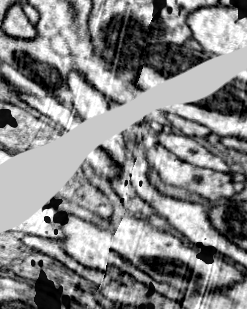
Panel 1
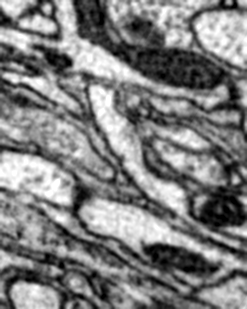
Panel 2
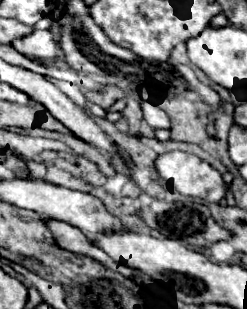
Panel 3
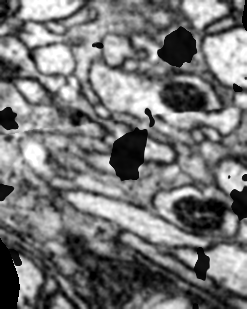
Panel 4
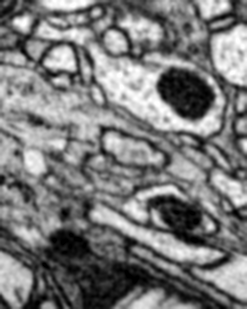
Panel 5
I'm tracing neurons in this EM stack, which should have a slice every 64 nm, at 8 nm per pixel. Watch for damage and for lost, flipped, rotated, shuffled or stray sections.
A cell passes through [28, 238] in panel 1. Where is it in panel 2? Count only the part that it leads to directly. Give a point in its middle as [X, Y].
[64, 218]

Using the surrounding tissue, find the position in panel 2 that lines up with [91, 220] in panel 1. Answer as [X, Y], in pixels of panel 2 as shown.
[89, 180]

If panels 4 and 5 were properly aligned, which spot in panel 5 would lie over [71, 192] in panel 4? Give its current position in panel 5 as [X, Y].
[69, 199]

